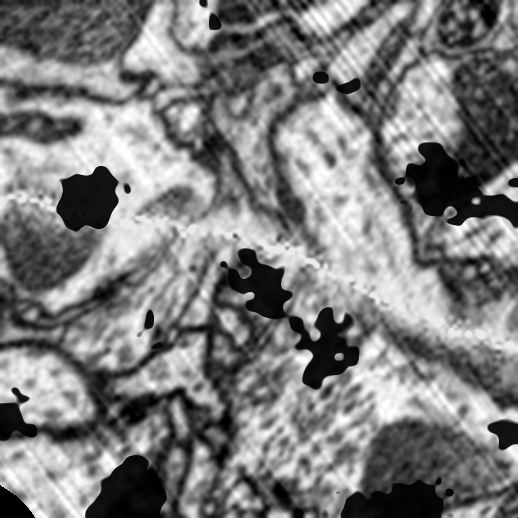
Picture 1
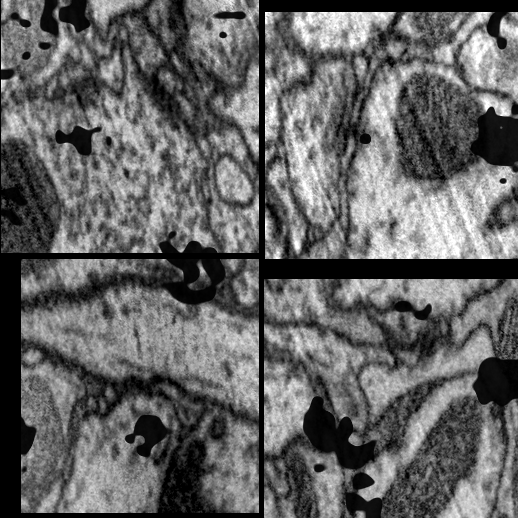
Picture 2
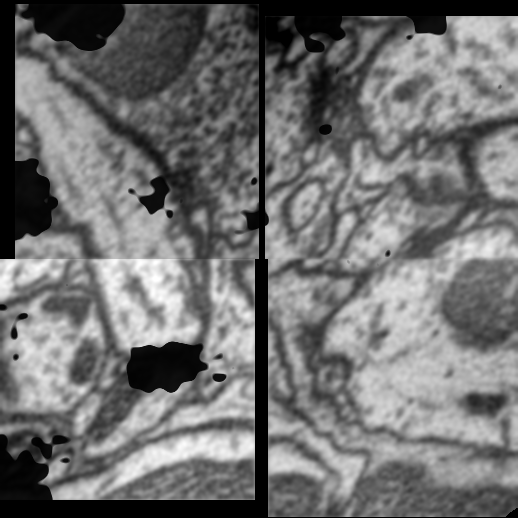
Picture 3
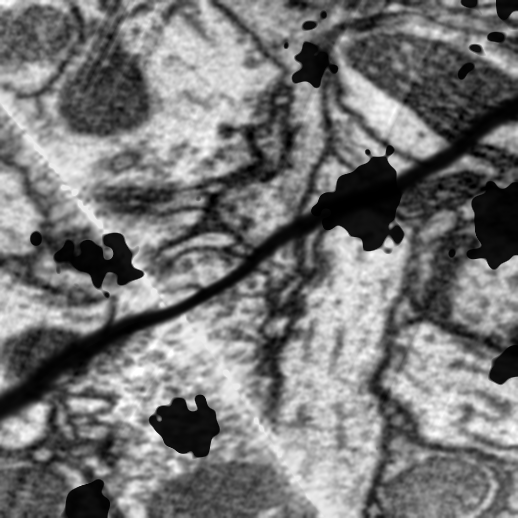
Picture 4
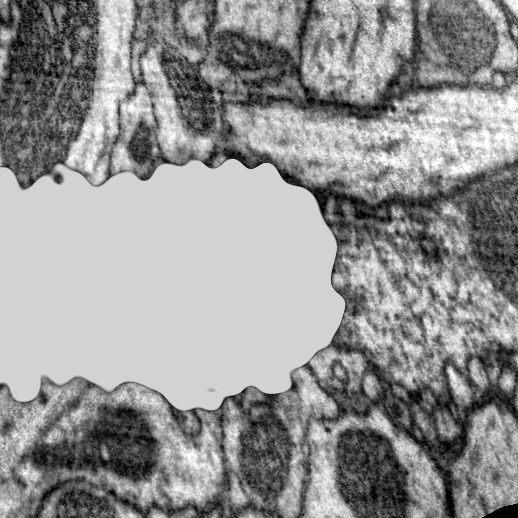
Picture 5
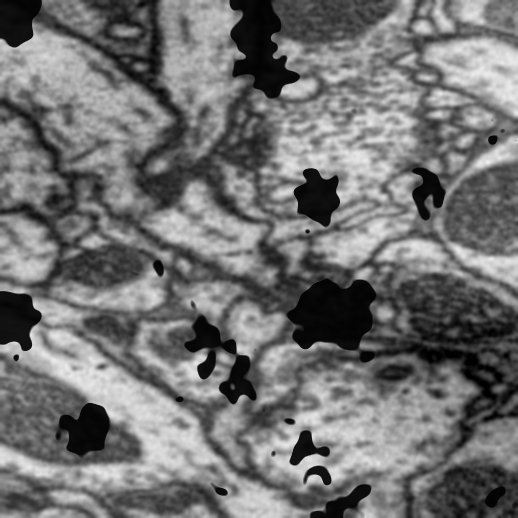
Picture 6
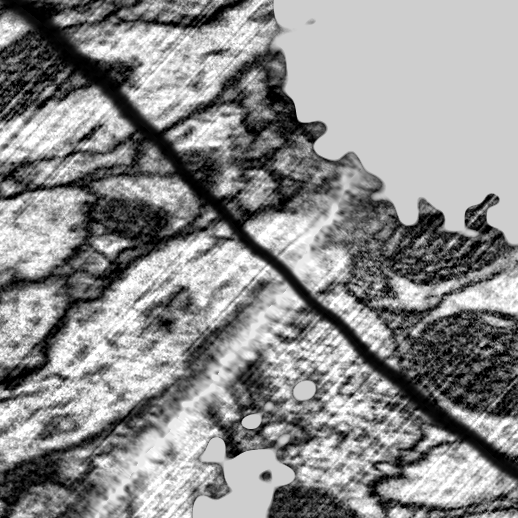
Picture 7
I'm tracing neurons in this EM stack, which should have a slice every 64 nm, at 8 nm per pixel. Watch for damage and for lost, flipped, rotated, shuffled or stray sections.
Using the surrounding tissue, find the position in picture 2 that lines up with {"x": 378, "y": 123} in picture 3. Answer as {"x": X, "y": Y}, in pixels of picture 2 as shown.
{"x": 219, "y": 68}

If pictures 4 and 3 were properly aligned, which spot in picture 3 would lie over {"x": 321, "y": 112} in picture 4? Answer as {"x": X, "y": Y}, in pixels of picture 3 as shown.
{"x": 313, "y": 416}

